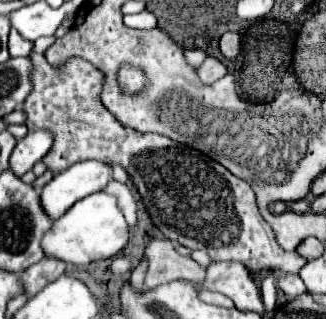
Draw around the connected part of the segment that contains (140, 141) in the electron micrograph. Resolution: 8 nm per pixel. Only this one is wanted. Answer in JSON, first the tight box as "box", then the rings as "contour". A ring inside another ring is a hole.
{"box":[24,52,306,274],"contour":[[[32,52],[30,58],[34,62],[34,74],[32,74],[34,90],[24,102],[24,110],[28,116],[26,126],[30,130],[40,130],[40,128],[52,130],[54,146],[44,158],[46,166],[52,172],[62,172],[64,168],[76,162],[92,160],[92,158],[106,164],[118,162],[128,170],[130,178],[134,180],[136,188],[142,194],[144,206],[152,222],[162,230],[162,234],[168,240],[178,242],[190,250],[204,250],[210,254],[212,260],[240,260],[250,272],[258,272],[262,268],[266,270],[276,268],[280,272],[296,274],[306,264],[306,260],[298,252],[286,252],[276,244],[272,228],[266,224],[266,220],[258,212],[256,196],[248,182],[236,178],[230,170],[226,170],[222,164],[214,162],[206,154],[198,150],[186,150],[182,144],[166,136],[140,134],[132,128],[122,128],[122,124],[118,124],[114,116],[106,108],[102,108],[102,104],[98,102],[98,92],[102,88],[102,74],[94,66],[90,66],[86,60],[72,58],[66,64],[66,68],[56,70],[40,54]]]}

